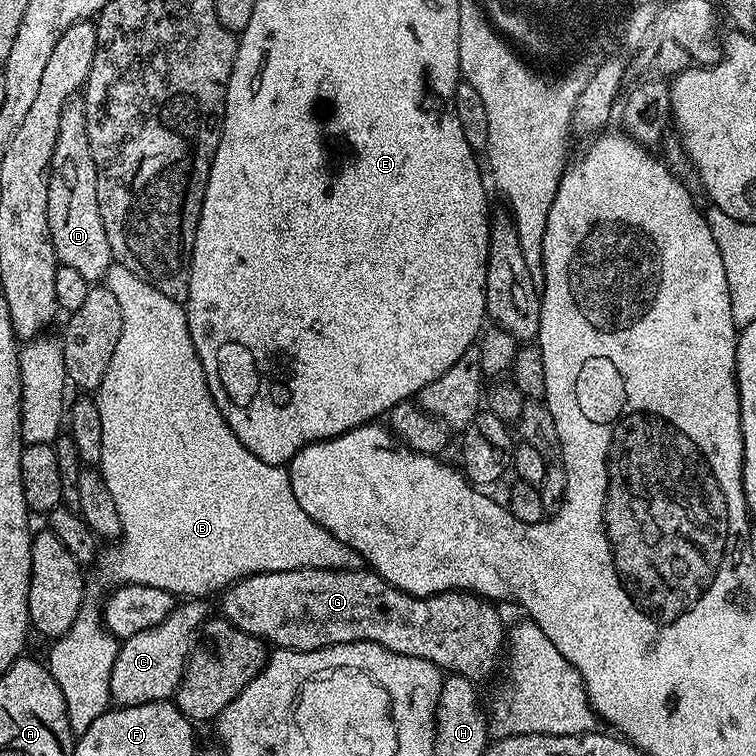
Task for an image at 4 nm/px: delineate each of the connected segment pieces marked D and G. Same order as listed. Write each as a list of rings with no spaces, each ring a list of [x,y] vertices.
[[[80,98],[70,99],[66,106],[62,106],[62,119],[58,122],[58,142],[54,142],[52,166],[48,173],[48,221],[57,261],[78,270],[78,274],[82,274],[82,278],[89,282],[103,281],[114,257],[106,238],[106,226],[102,226],[102,214],[98,210],[96,163],[94,154],[90,154],[90,138],[86,138],[86,110],[84,101]]]
[[[299,568],[285,572],[263,572],[228,585],[220,598],[223,619],[229,620],[235,628],[276,648],[293,648],[296,652],[369,640],[391,652],[426,658],[445,673],[481,682],[491,678],[496,659],[499,656],[501,659],[506,648],[506,624],[504,628],[504,620],[496,609],[499,607],[485,597],[463,590],[440,592],[437,596],[411,596],[387,584],[371,570]]]

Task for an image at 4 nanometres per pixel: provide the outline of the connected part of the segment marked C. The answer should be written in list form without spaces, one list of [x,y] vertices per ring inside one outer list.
[[[205,599],[185,601],[181,601],[158,625],[142,630],[120,644],[110,676],[111,701],[115,705],[145,705],[146,702],[168,700],[175,695],[192,649],[190,632],[201,629],[210,616]]]

